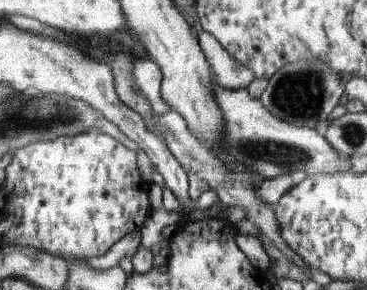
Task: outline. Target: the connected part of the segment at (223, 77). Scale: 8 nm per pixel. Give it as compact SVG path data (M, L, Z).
M202 32L199 41L206 60L210 62L215 85L232 90L247 89L249 83L256 78L254 71L235 61L211 33Z

